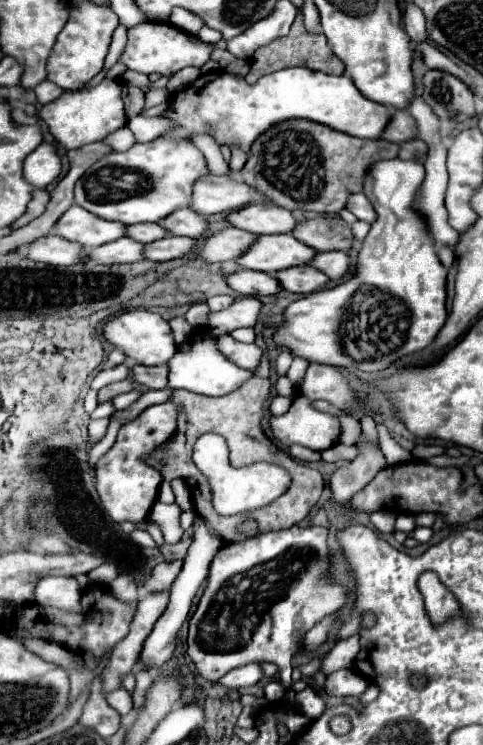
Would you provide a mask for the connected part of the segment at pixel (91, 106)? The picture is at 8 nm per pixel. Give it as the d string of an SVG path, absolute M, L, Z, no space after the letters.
M104 78L94 88L78 90L78 92L64 92L58 100L42 106L38 116L48 124L54 138L66 150L82 148L82 146L86 146L90 142L98 142L98 140L106 138L110 132L114 132L114 130L118 130L120 126L126 124L124 100L122 100L122 82Z

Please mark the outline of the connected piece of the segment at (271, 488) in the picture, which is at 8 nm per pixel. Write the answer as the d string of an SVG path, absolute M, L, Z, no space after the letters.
M216 434L200 436L200 440L194 446L194 464L208 478L214 496L214 508L222 516L232 516L232 514L256 510L260 506L268 506L280 494L284 494L288 490L288 484L291 484L289 473L282 467L274 467L273 464L254 463L242 468L234 468L228 460L228 446L225 439Z

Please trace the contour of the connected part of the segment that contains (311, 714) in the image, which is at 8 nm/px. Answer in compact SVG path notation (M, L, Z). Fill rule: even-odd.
M309 686L298 692L295 698L299 710L312 720L320 717L325 710L323 698Z

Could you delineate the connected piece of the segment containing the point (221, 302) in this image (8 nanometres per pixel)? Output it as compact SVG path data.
M212 296L212 298L206 300L206 304L210 306L210 310L214 310L214 312L228 308L232 302L234 302L232 296Z

